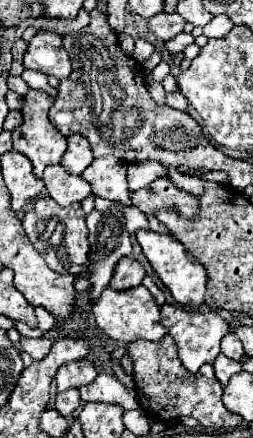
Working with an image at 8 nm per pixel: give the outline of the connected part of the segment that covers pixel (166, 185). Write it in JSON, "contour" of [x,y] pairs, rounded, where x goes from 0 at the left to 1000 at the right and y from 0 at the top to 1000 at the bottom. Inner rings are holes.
{"contour":[[[617,406],[593,425],[522,438],[514,452],[522,470],[553,475],[569,489],[617,489],[625,479],[656,475],[704,484],[727,498],[791,493],[783,447],[688,425],[664,406]]]}

